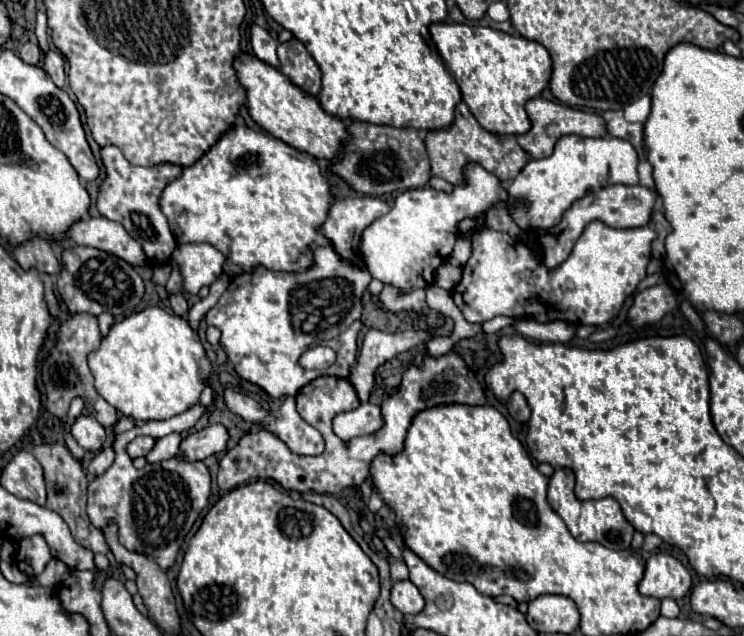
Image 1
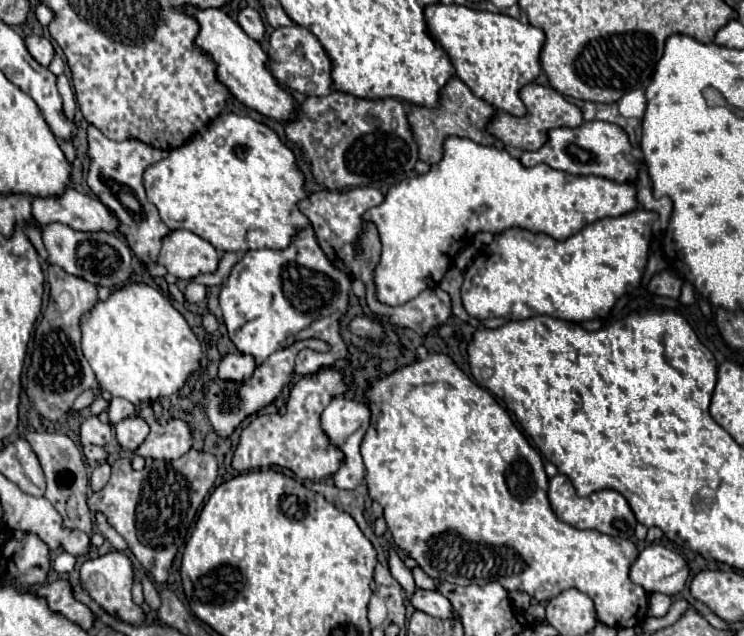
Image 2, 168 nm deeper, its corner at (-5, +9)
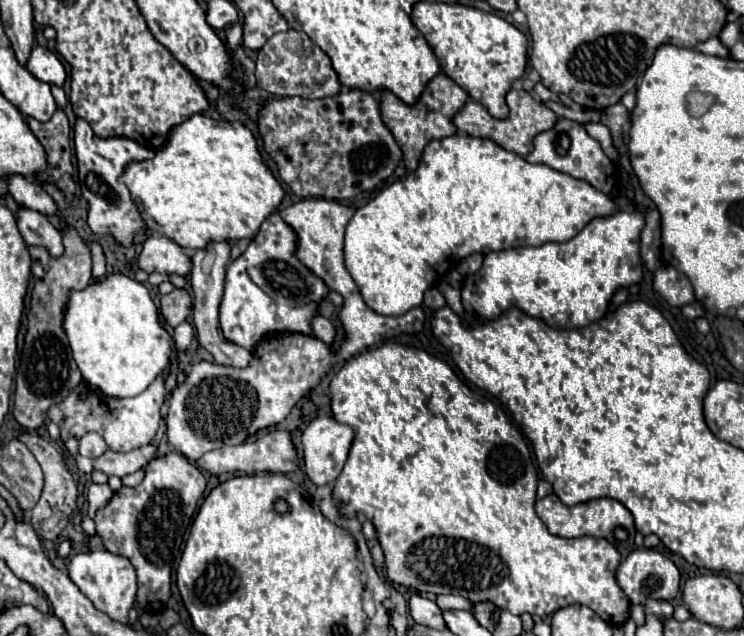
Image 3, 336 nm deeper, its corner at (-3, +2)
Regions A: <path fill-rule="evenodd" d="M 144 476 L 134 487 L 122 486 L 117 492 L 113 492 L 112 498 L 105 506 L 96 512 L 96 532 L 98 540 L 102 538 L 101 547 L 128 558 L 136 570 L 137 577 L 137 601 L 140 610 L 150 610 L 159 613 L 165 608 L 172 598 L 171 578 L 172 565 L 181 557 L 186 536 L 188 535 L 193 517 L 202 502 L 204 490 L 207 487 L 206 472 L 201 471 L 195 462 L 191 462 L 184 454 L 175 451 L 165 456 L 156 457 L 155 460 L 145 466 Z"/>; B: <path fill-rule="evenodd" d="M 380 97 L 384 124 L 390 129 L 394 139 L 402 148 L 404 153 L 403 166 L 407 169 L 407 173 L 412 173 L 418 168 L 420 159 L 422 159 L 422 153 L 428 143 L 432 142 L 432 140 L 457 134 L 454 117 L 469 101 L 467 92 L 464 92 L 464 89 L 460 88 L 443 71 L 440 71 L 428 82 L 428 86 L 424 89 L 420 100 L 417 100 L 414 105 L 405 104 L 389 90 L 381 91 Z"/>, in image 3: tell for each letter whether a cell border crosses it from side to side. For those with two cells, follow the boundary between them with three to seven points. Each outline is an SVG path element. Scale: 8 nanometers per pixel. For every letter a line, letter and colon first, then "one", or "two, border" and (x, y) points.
A: one
B: one

